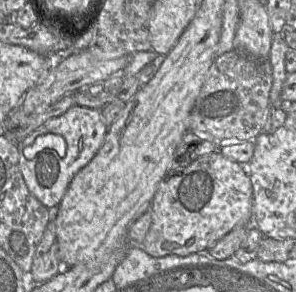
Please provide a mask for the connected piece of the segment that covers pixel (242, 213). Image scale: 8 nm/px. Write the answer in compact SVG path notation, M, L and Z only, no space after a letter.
M220 151L203 155L184 168L169 170L160 181L151 206L151 226L141 247L153 257L188 256L207 252L236 226L253 218L253 187L248 165L226 158Z

